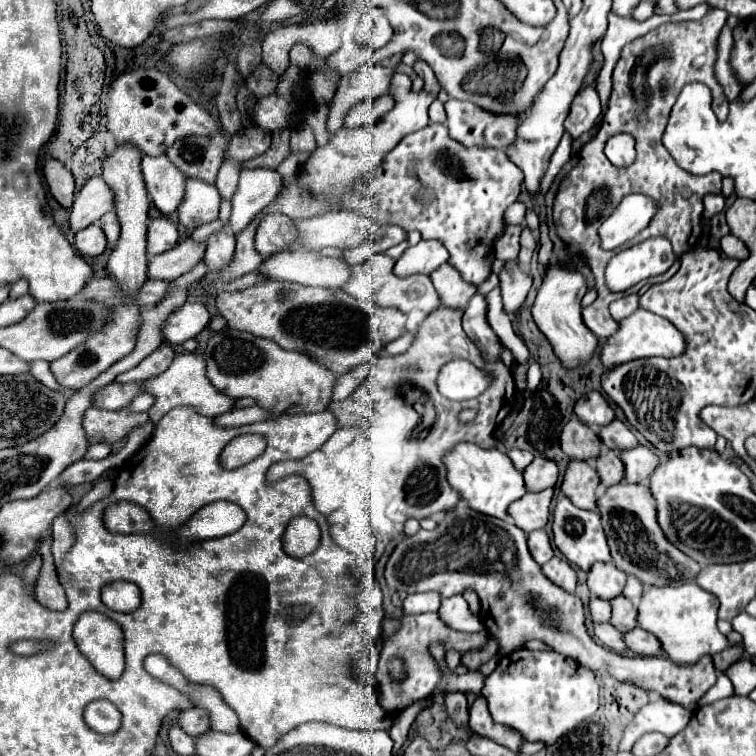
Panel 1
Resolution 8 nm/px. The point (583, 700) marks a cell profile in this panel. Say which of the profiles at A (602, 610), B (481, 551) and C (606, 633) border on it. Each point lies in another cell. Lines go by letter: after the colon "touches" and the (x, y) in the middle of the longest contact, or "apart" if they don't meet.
A: apart
B: touches (576, 661)
C: apart

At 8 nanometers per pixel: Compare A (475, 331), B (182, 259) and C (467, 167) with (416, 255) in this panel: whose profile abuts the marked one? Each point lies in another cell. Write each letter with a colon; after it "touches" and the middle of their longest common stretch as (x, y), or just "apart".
A: apart
B: apart
C: touches (442, 245)

